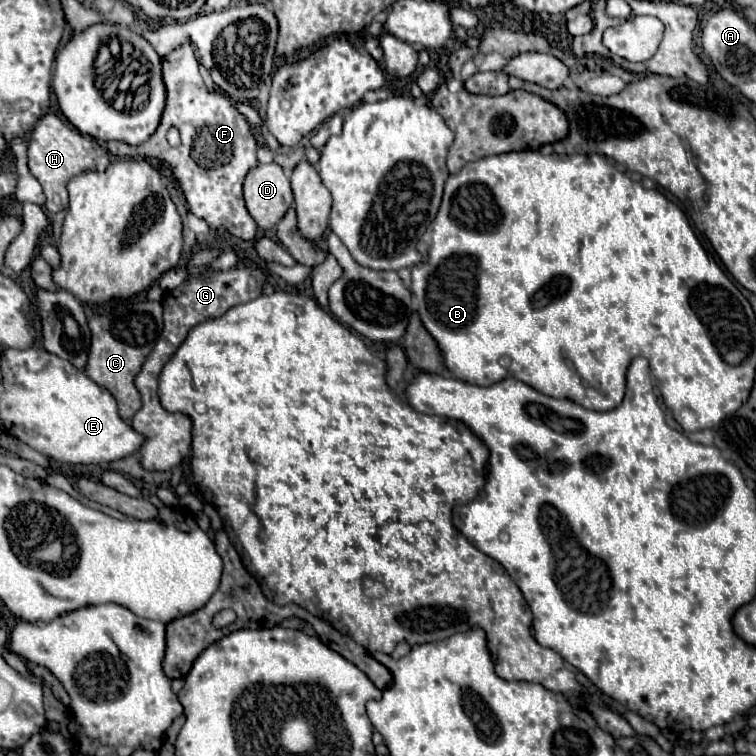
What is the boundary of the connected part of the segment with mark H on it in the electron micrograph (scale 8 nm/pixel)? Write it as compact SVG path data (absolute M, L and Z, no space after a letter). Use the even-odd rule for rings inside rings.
M47 113L31 131L29 137L29 171L41 183L47 199L47 211L57 213L67 209L67 183L71 177L85 169L107 169L109 155L90 135L82 134L73 127L67 127L55 113Z

